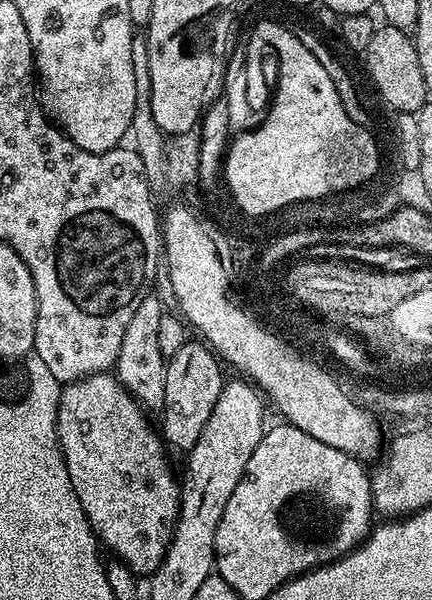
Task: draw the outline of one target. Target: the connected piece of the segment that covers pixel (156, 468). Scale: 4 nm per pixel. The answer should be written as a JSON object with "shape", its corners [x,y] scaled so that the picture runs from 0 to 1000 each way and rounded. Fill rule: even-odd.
{"shape":[[[259,620],[211,623],[178,637],[155,638],[137,652],[130,678],[130,718],[153,787],[162,787],[162,807],[181,827],[181,840],[190,840],[190,853],[199,853],[199,867],[213,875],[215,890],[313,957],[350,960],[384,927],[417,858],[419,805],[412,790],[398,785],[373,718],[343,705],[345,692],[333,678]]]}

